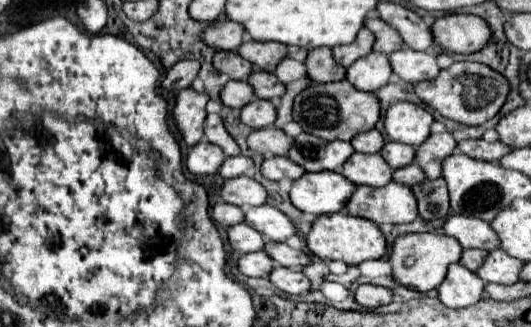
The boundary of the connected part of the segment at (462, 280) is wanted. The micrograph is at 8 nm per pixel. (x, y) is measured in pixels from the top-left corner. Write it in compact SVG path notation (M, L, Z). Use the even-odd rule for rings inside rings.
M451 264L445 280L439 286L439 298L449 308L467 308L483 298L485 282L463 264Z

